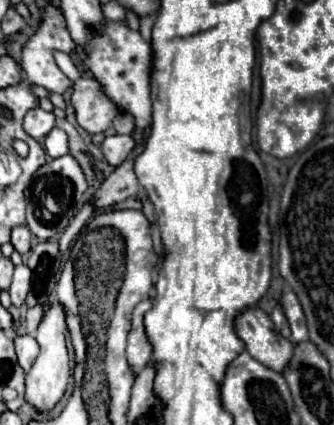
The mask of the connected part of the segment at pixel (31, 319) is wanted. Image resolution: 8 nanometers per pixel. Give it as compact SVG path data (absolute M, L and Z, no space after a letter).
M36 304L36 306L28 308L28 314L26 314L26 332L28 334L34 334L36 332L38 324L40 324L40 320L44 316L44 310L46 310L44 304Z

